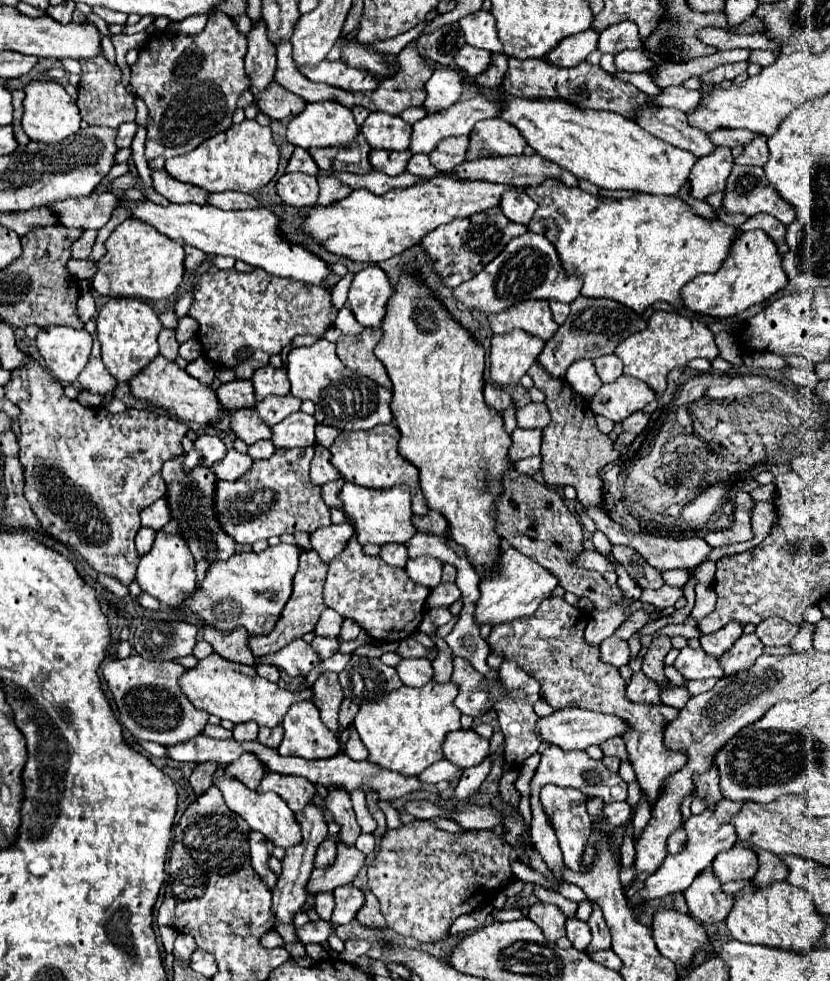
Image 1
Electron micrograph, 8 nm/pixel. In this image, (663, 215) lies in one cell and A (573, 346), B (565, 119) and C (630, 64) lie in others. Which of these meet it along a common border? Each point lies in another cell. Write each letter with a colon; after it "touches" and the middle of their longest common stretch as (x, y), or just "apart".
A: touches (612, 299)
B: touches (655, 194)
C: apart

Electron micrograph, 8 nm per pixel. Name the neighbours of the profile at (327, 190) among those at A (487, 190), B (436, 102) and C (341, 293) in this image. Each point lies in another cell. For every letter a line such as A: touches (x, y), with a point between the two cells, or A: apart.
A: touches (334, 202)
B: apart
C: apart

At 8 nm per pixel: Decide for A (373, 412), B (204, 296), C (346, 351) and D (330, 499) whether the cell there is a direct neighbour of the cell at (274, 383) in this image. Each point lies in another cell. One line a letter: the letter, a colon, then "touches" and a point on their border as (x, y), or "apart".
A: touches (288, 381)
B: touches (258, 368)
C: apart
D: apart

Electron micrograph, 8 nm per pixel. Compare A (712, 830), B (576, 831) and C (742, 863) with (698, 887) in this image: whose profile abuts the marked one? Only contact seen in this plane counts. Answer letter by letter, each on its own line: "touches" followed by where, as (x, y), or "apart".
A: touches (695, 879)
B: apart
C: touches (715, 876)

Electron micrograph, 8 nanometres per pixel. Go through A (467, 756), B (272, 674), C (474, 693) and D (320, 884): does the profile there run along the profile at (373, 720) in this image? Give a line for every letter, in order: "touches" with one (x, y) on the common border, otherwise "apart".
A: touches (444, 740)
B: apart
C: touches (456, 696)
D: apart

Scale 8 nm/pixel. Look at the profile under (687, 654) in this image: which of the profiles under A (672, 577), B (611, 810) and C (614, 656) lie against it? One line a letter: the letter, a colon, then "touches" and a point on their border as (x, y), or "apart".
A: apart
B: apart
C: apart

